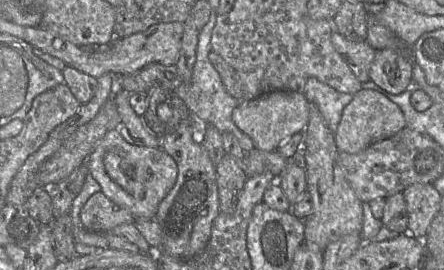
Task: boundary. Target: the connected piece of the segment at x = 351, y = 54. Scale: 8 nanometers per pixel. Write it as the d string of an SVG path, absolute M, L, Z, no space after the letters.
M335 30L331 35L331 42L356 78L362 83L369 81L369 69L374 60L376 50L366 40L362 42L350 41Z

